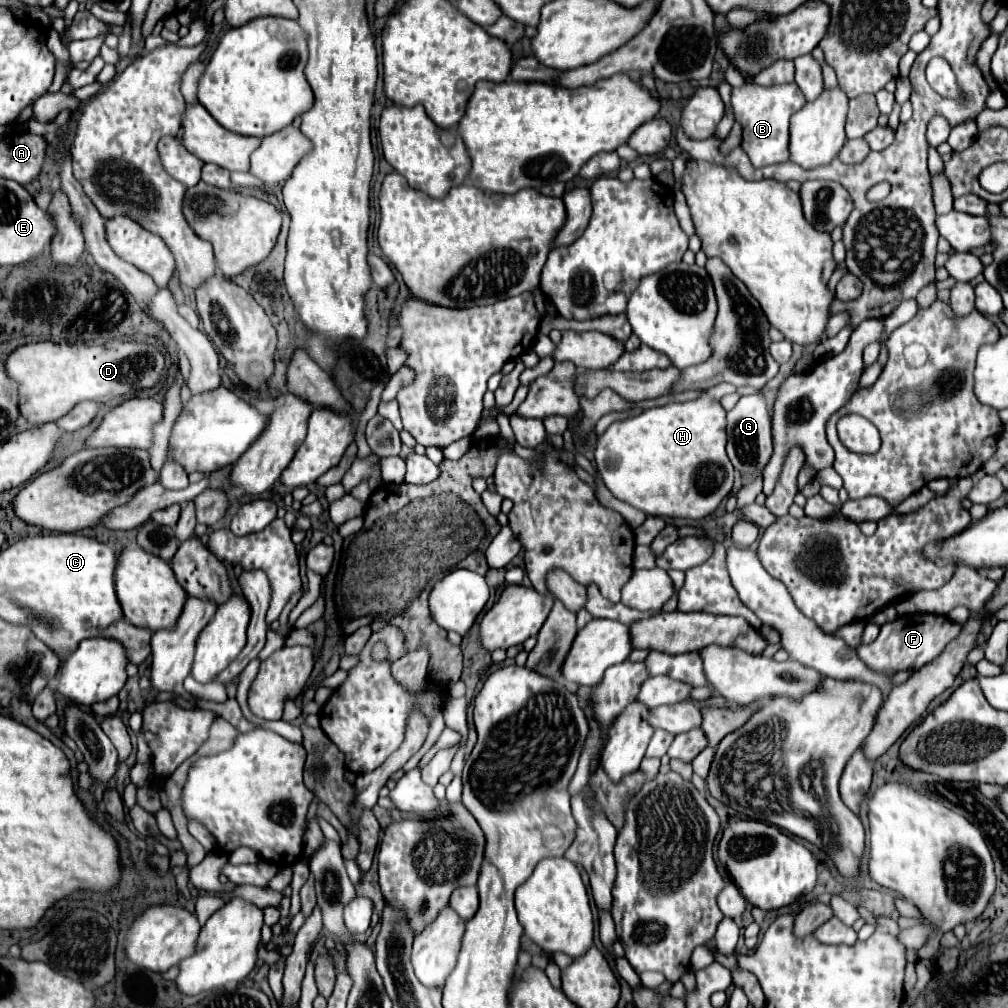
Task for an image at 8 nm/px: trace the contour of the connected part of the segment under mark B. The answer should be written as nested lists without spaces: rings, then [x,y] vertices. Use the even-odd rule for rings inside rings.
[[[746,81],[744,85],[732,89],[732,107],[736,121],[742,125],[740,147],[750,157],[754,167],[788,161],[788,121],[804,103],[806,99],[796,83],[784,83],[784,87],[756,87],[756,83]]]

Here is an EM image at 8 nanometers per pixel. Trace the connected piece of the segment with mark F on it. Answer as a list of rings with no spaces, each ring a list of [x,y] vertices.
[[[910,615],[910,617],[898,617],[892,623],[882,625],[880,635],[858,649],[858,657],[872,669],[884,675],[893,676],[898,671],[924,667],[932,659],[936,659],[948,641],[952,641],[960,633],[960,625],[952,623],[944,615]]]

